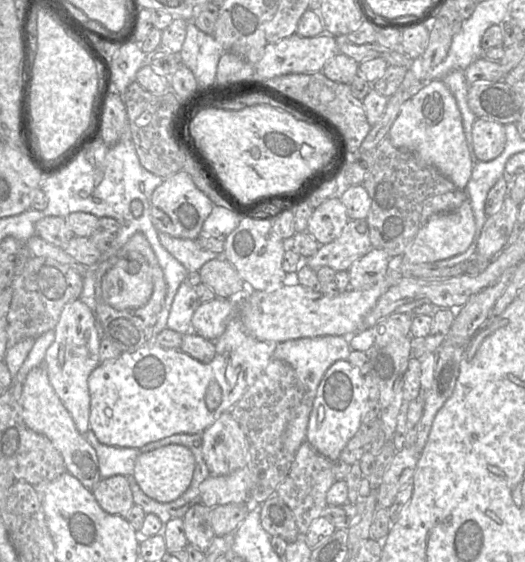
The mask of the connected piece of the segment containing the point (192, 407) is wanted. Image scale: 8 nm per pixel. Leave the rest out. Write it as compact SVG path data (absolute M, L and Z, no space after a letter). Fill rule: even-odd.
M238 316L233 317L224 333L214 341L214 359L203 364L181 350L162 348L152 343L134 352L122 353L115 359L100 364L88 378L90 393L90 429L97 439L108 446L141 448L173 434L195 434L213 424L223 413L242 398L254 384L258 376L274 358L275 345L279 343L262 342L252 337L244 328ZM211 382L216 382L222 390L222 401L218 408L211 410L206 405L206 390Z

